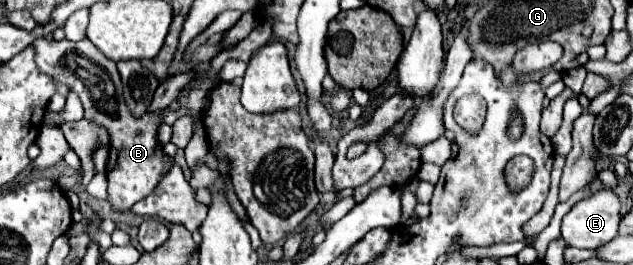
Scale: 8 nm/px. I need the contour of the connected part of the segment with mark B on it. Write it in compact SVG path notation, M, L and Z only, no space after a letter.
M34 39L32 47L36 49L36 65L42 73L50 75L54 81L66 85L74 91L84 105L84 119L98 123L110 135L110 157L106 165L108 175L108 203L112 211L122 213L128 211L136 201L148 197L162 177L168 175L174 159L164 153L158 141L158 130L164 121L162 112L148 113L148 119L130 117L122 97L122 81L116 69L116 63L110 61L98 47L92 45L90 39L82 39L78 43L72 41L50 41L50 39Z

